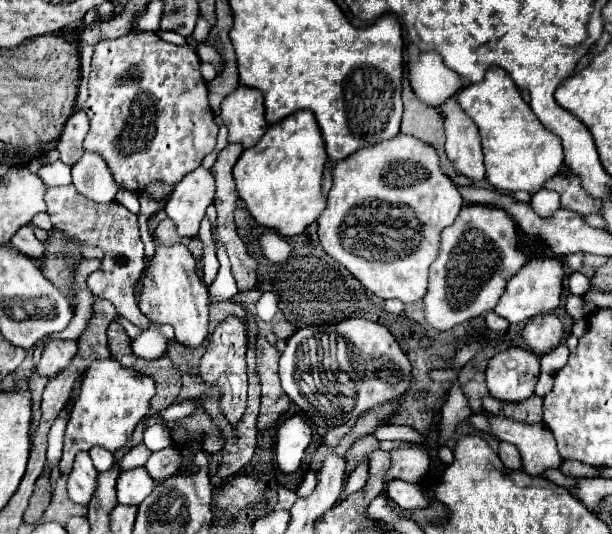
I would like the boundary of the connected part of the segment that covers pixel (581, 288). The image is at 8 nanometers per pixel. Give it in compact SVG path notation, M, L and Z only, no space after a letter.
M574 272L574 274L570 276L570 294L584 296L588 290L590 290L590 280L588 280L584 274Z

